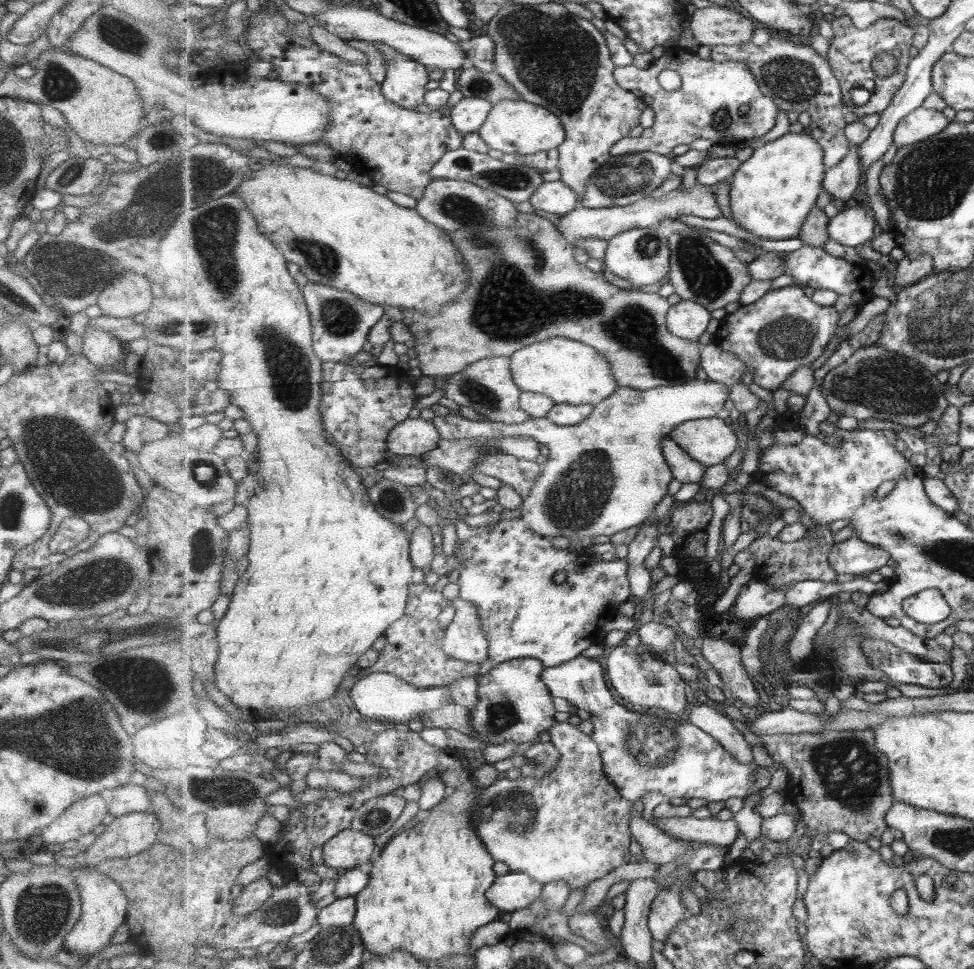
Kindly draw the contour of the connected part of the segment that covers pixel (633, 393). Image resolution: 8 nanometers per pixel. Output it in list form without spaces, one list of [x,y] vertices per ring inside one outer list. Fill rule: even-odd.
[[[710,379],[707,381],[695,380],[686,384],[674,386],[657,387],[649,391],[639,391],[635,388],[620,387],[618,391],[615,392],[614,396],[611,396],[610,398],[607,398],[603,400],[603,402],[596,405],[596,408],[593,414],[591,414],[590,418],[587,418],[587,420],[585,420],[582,424],[576,426],[558,426],[547,418],[531,418],[531,420],[527,421],[527,423],[519,425],[509,425],[501,422],[490,421],[475,422],[457,414],[437,416],[432,420],[432,422],[439,430],[439,433],[441,433],[442,438],[447,440],[463,440],[465,438],[479,438],[480,436],[484,436],[485,438],[529,436],[529,438],[532,438],[537,442],[546,444],[550,448],[550,456],[547,458],[545,463],[541,464],[541,476],[539,476],[539,480],[537,480],[535,488],[531,490],[531,494],[529,494],[527,498],[524,498],[523,504],[520,508],[521,517],[528,522],[531,529],[534,529],[534,531],[539,533],[541,536],[550,539],[555,538],[556,536],[566,536],[570,538],[571,541],[573,540],[573,542],[580,542],[582,545],[588,546],[591,544],[589,540],[591,540],[591,538],[595,538],[595,536],[612,537],[618,532],[626,531],[628,528],[642,526],[645,522],[649,522],[649,520],[651,520],[651,516],[653,516],[653,512],[655,512],[657,504],[659,504],[659,502],[661,502],[665,496],[669,495],[669,482],[675,480],[674,472],[671,470],[662,449],[662,442],[665,440],[665,437],[673,432],[677,426],[687,423],[688,421],[713,419],[716,418],[716,416],[719,416],[719,412],[723,410],[725,400],[727,400],[727,398],[729,399],[729,392],[730,389],[725,384],[717,383],[711,381]]]

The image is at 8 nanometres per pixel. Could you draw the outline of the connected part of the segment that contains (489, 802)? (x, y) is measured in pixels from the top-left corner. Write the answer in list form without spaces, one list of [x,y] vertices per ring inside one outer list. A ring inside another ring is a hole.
[[[567,721],[556,722],[555,726],[549,731],[551,742],[561,751],[561,760],[556,767],[543,777],[519,777],[511,780],[511,778],[503,777],[496,779],[492,785],[485,787],[478,796],[478,805],[474,808],[475,829],[479,833],[479,837],[483,840],[483,845],[487,846],[487,851],[495,858],[497,862],[507,864],[511,873],[523,872],[529,874],[535,880],[541,881],[544,885],[565,881],[571,886],[571,890],[583,890],[587,888],[593,881],[605,878],[607,874],[611,874],[613,870],[617,870],[619,866],[627,864],[625,861],[625,853],[629,852],[629,844],[631,844],[632,830],[630,816],[633,815],[635,804],[622,795],[618,785],[614,783],[606,775],[604,764],[602,761],[602,751],[599,748],[598,741],[591,734],[584,734],[577,728],[577,725],[569,724]]]

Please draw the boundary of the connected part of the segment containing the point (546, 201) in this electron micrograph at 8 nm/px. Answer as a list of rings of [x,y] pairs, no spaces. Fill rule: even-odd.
[[[561,178],[543,182],[528,201],[535,210],[561,215],[566,215],[581,206],[580,195],[567,186]]]

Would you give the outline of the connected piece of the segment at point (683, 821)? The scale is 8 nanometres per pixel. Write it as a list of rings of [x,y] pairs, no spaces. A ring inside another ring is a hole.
[[[714,815],[705,819],[688,817],[654,817],[655,827],[673,839],[705,842],[715,846],[731,846],[739,836],[736,820],[717,820]]]

